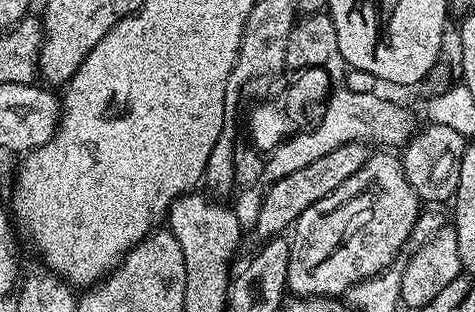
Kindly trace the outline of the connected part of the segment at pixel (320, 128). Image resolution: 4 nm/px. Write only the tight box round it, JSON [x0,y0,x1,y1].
[263,86,416,182]

